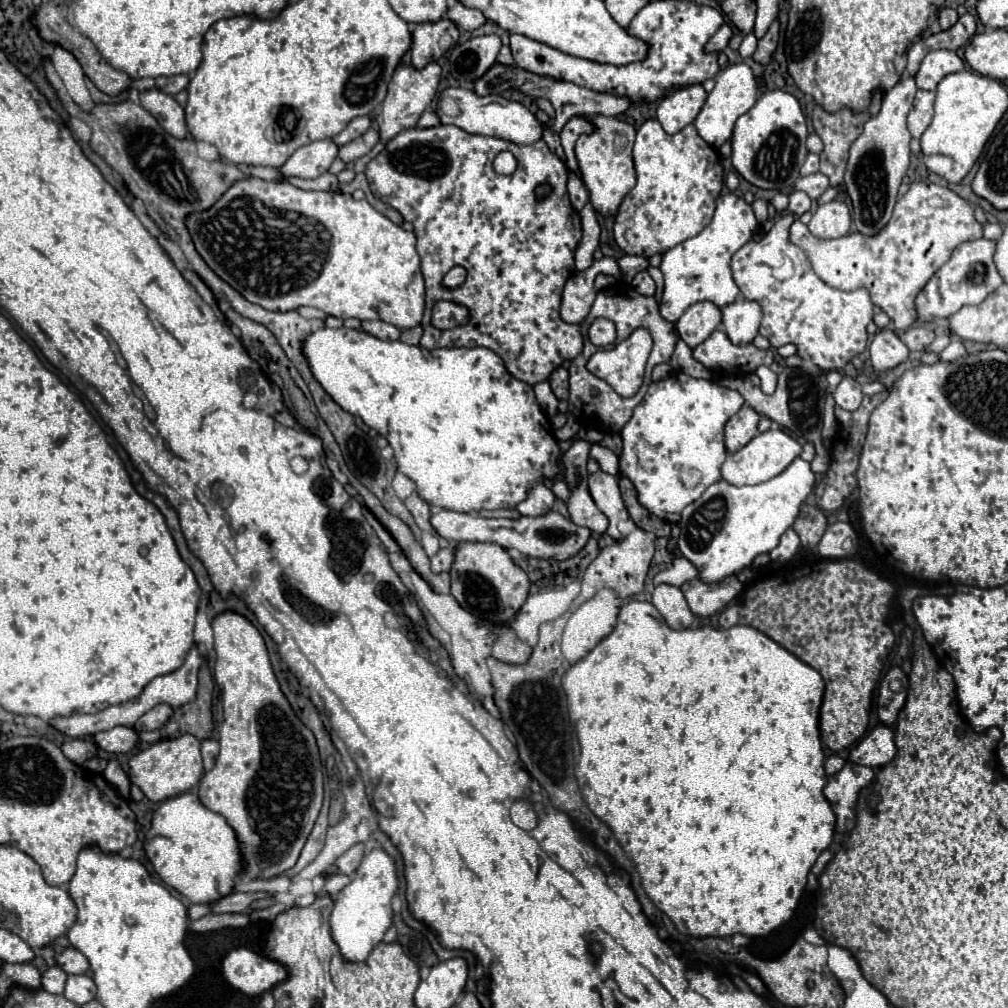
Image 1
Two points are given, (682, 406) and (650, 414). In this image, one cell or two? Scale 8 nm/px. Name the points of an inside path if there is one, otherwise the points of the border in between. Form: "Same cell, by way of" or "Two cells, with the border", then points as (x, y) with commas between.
Same cell, by way of (666, 411)

